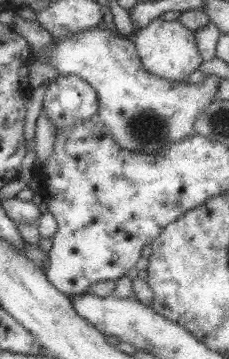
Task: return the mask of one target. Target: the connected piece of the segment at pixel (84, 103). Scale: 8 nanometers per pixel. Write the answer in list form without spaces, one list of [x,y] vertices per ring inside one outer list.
[[[58,76],[48,82],[43,107],[54,129],[69,128],[97,114],[97,95],[80,77]]]

